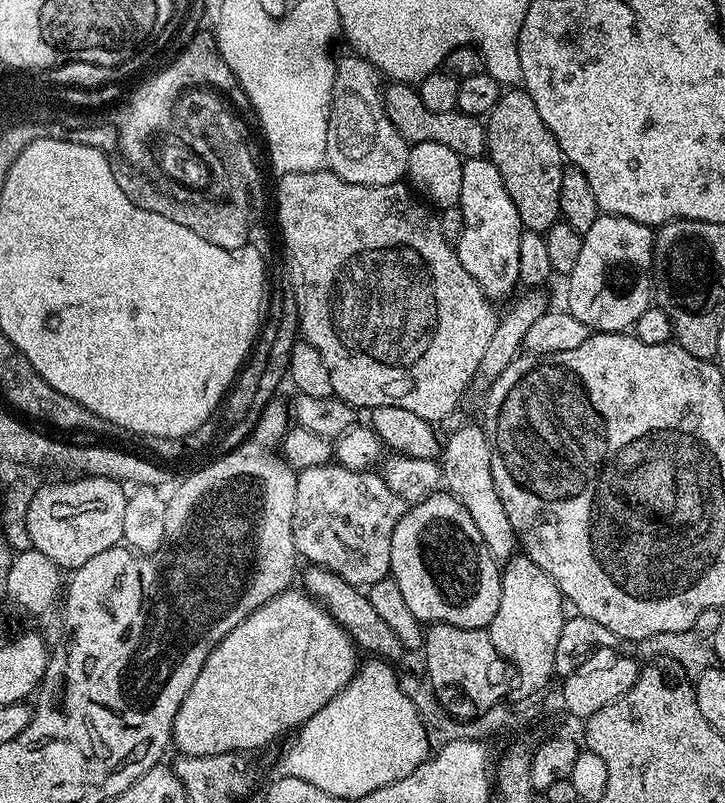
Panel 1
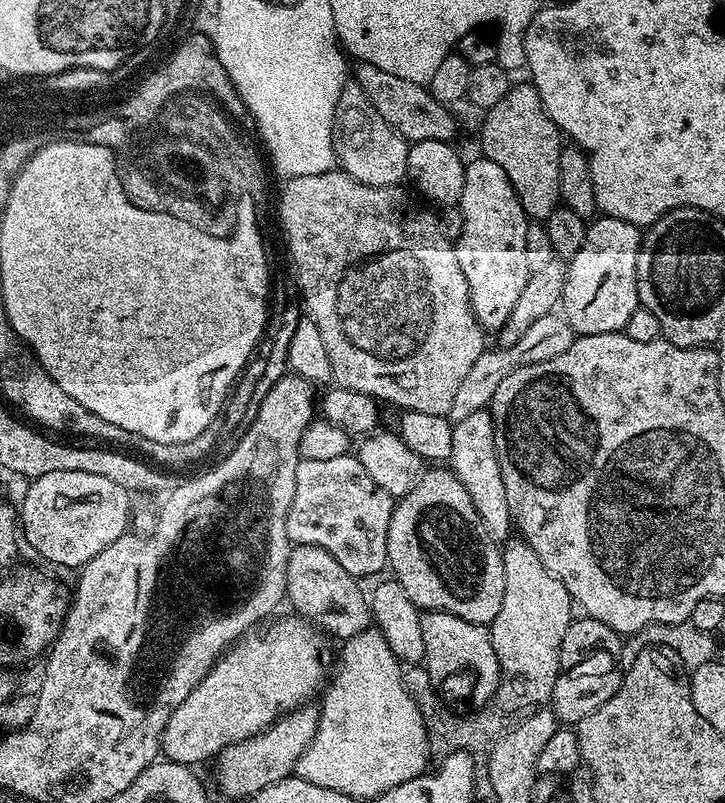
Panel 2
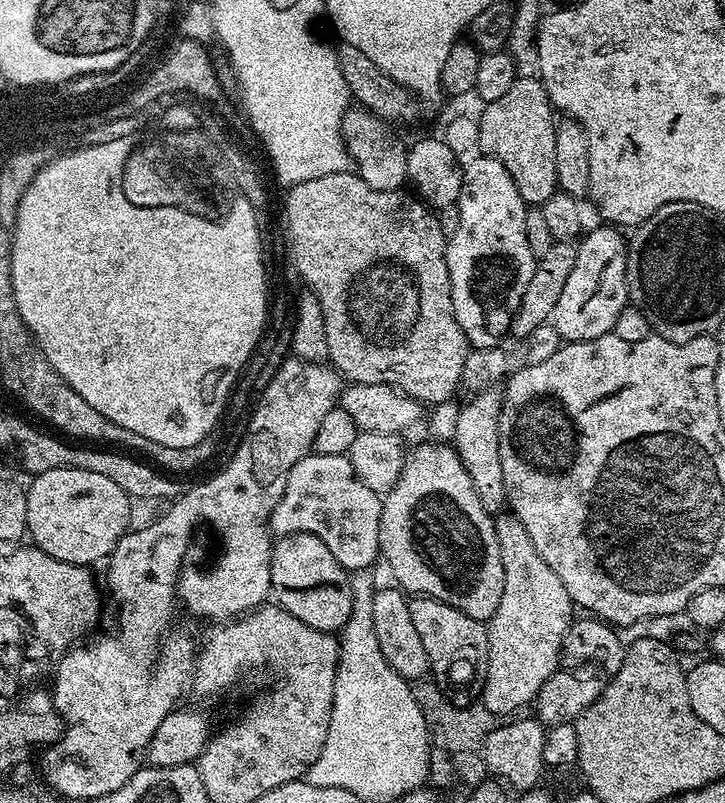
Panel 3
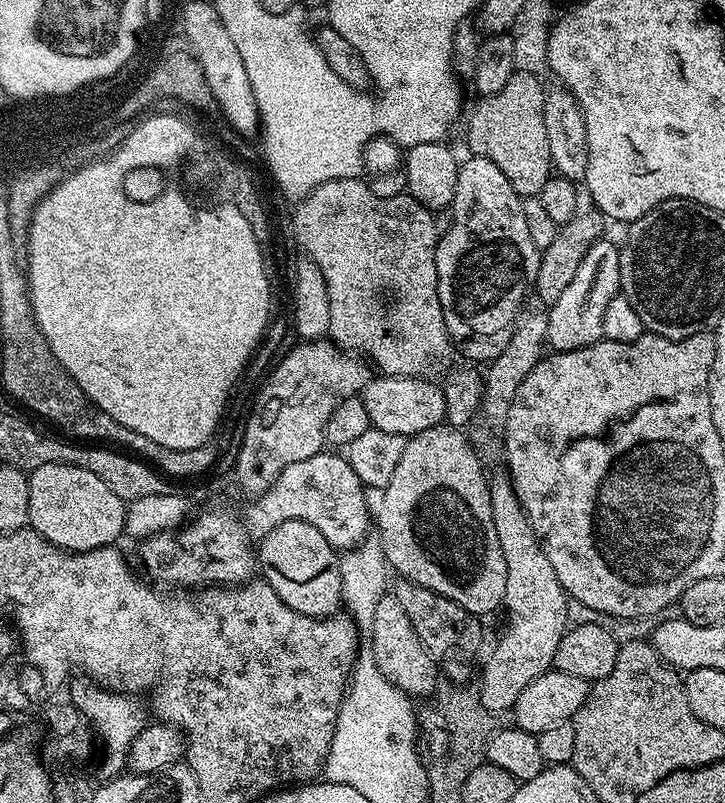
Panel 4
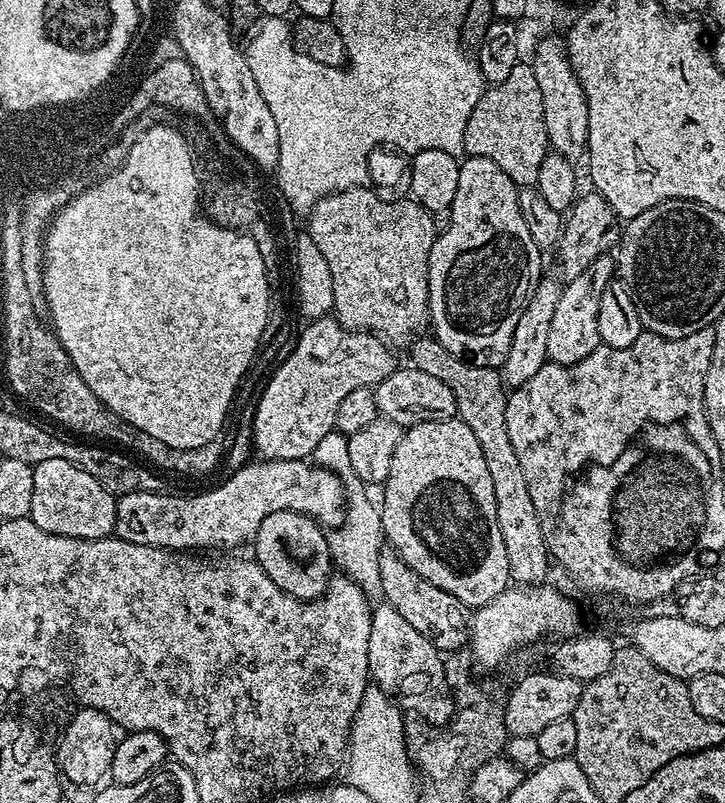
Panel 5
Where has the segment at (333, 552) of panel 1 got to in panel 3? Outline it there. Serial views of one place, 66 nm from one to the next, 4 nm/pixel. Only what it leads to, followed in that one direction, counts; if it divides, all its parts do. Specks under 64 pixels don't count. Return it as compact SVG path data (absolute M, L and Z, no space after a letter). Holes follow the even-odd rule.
M309 454L299 460L290 470L286 478L286 490L278 502L278 506L272 511L270 527L277 537L289 536L295 532L314 534L326 542L330 554L338 558L338 562L346 570L368 570L372 563L380 556L380 519L382 518L381 493L370 490L358 474L354 474L354 466L350 466L347 455L321 456Z

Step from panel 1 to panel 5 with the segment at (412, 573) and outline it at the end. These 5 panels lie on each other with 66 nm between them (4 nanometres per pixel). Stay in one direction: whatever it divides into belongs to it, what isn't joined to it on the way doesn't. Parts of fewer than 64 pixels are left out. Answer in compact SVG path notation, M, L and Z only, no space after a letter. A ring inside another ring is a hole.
M459 418L450 420L423 420L422 423L416 424L413 428L407 429L403 438L398 442L398 450L394 450L394 462L390 466L390 474L385 478L382 485L384 491L384 504L380 508L380 521L384 527L385 541L395 550L402 562L406 562L406 566L410 566L410 570L418 570L418 574L422 574L422 578L426 578L426 582L434 582L434 586L438 586L438 590L446 590L446 594L454 594L454 598L458 598L458 602L462 602L465 608L475 610L486 606L490 602L494 602L494 598L498 598L498 594L502 594L510 586L510 562L506 562L506 545L502 543L502 530L498 530L498 510L494 506L494 482L490 478L490 470L486 470L486 458L482 454L482 446L478 442L478 438L474 438L474 430L470 430L470 426L466 426L466 422L462 422Z

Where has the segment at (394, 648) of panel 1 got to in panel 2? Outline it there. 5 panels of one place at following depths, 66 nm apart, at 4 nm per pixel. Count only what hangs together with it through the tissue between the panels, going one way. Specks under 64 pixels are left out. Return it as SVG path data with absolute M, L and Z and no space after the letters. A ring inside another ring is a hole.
M297 544L289 551L286 566L286 600L292 603L291 611L304 617L310 624L315 624L321 633L329 637L337 636L337 641L343 642L362 634L373 623L372 609L366 599L366 592L360 589L361 581L351 576L334 557L318 546Z

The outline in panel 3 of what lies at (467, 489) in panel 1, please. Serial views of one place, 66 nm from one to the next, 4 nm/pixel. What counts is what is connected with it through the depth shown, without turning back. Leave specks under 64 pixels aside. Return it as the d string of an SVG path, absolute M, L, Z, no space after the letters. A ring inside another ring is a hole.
M493 386L471 397L472 401L461 407L458 414L458 430L454 430L451 443L462 458L462 466L466 466L466 474L470 474L470 482L474 482L474 490L478 490L478 498L482 498L482 506L493 514L505 507L508 495L506 482L502 482L502 454L498 454L498 438L500 437L500 415L504 393Z

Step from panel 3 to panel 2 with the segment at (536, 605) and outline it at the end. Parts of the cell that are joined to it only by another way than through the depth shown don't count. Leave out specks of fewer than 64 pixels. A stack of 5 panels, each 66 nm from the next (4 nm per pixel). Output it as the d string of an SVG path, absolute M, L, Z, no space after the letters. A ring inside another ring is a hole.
M523 538L509 539L503 545L500 557L504 593L502 607L492 619L490 631L494 654L498 654L501 673L507 679L497 688L494 704L499 711L511 714L523 708L539 709L551 701L554 682L562 671L562 638L566 626L570 626L574 619L574 601L566 586L562 586L559 578L550 574L546 566L542 566L542 558L534 554Z

